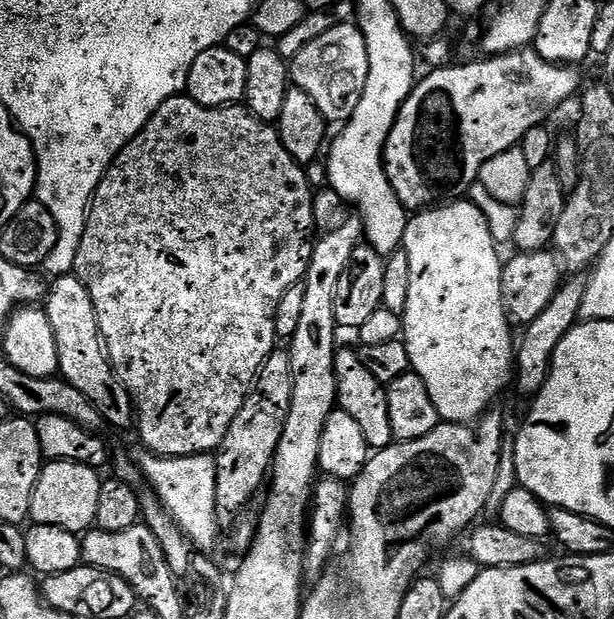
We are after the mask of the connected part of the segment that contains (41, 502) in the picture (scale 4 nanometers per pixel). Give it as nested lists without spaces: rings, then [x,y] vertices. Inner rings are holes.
[[[46,461],[40,471],[40,479],[32,491],[29,520],[36,525],[64,527],[64,531],[85,534],[96,519],[102,482],[99,470],[87,465],[75,461]]]

